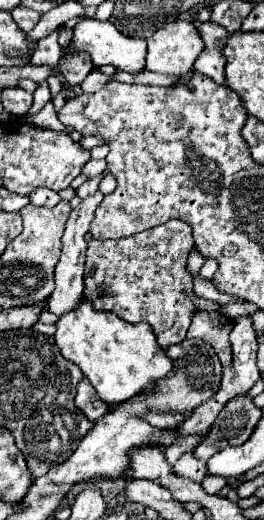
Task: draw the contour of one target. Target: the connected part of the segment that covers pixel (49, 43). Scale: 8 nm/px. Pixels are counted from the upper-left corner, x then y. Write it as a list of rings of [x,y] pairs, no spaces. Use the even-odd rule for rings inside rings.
[[[55,29],[47,37],[39,39],[39,51],[35,51],[33,65],[57,65],[59,63],[63,49],[59,47],[57,39],[59,39],[59,29]]]

